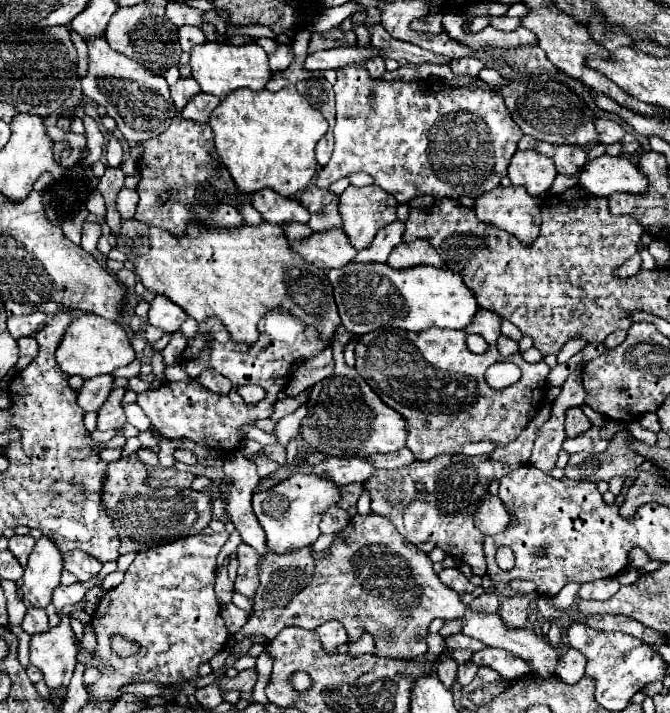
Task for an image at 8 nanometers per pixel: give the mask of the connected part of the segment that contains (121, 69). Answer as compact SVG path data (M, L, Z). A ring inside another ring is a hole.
M103 35L85 39L85 43L89 47L89 69L87 75L81 79L83 93L97 105L103 105L107 109L107 115L115 119L127 141L141 143L161 135L161 131L169 127L171 119L177 117L165 79L147 71L133 59L127 59L125 55L113 51Z

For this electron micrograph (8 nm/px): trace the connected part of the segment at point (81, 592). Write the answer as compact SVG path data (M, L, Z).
M73 583L69 587L57 587L53 591L53 605L57 611L61 611L67 605L75 605L77 601L81 601L85 597L85 591L91 587L93 583Z

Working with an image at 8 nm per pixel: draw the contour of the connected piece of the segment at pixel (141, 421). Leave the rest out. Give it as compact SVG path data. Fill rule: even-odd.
M136 402L127 405L124 408L124 412L127 422L135 426L139 431L147 431L149 429L151 421L149 421L149 417L145 415L143 409Z

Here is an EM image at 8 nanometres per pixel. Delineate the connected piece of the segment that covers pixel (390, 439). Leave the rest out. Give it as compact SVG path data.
M341 347L331 349L335 359L335 371L331 377L325 377L311 387L307 415L301 423L303 439L319 451L335 457L363 457L404 448L407 438L405 419L401 419L397 411L385 407L385 403L377 397L377 393L373 393L365 379L355 369L345 365Z

